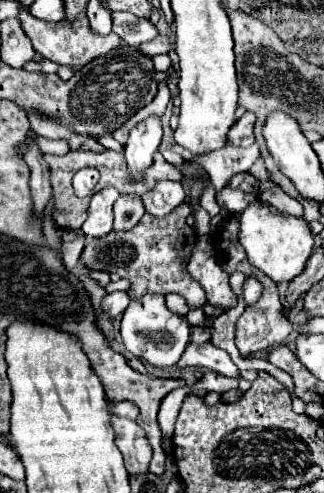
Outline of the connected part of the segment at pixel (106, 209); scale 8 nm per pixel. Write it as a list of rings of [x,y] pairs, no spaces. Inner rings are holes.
[[[112,186],[102,188],[92,194],[92,200],[88,206],[88,218],[82,226],[82,232],[88,238],[100,238],[102,234],[108,234],[112,230],[112,222],[114,222],[112,206],[118,196],[120,196],[120,192]]]

